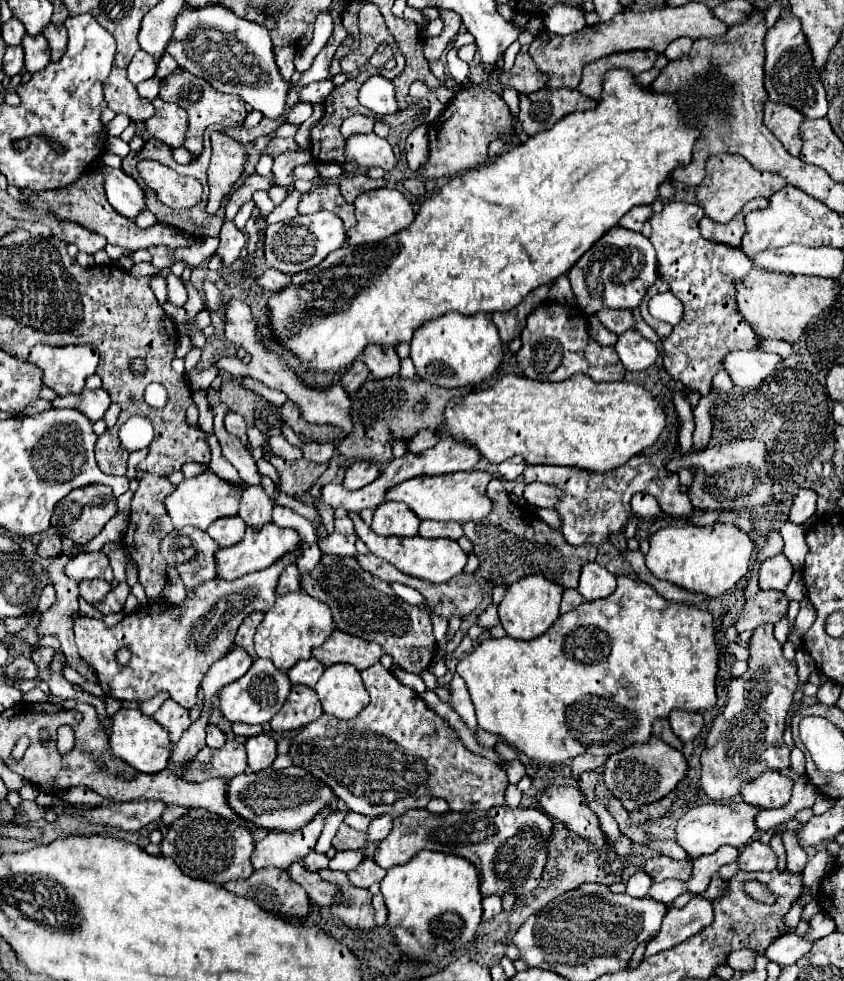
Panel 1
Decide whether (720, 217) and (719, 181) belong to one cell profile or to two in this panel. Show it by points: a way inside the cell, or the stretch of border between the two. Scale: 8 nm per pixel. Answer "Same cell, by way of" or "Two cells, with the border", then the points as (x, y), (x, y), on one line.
Same cell, by way of (719, 217)

